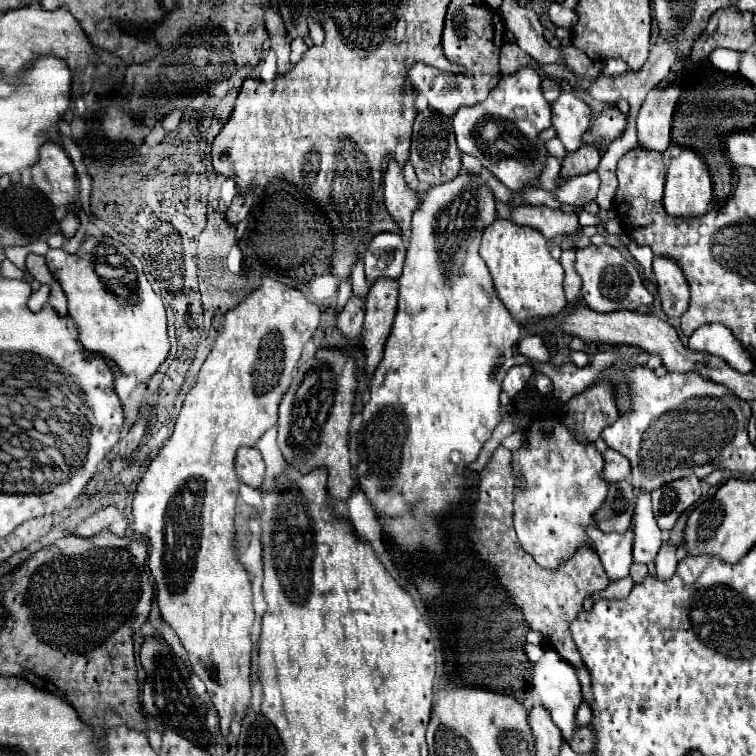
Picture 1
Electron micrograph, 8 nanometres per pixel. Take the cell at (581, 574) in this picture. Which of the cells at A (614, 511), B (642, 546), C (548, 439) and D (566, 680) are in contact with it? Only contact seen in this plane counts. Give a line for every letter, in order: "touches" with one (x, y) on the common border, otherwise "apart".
A: apart
B: apart
C: touches (515, 529)
D: touches (563, 658)

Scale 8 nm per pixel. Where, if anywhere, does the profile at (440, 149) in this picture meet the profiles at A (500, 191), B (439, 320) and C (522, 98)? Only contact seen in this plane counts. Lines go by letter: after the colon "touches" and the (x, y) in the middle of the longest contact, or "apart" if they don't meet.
A: apart
B: touches (444, 182)
C: touches (455, 137)

